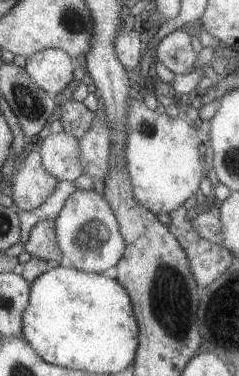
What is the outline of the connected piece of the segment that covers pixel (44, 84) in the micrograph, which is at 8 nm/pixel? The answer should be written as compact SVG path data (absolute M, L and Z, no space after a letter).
M46 48L27 57L24 71L33 83L52 97L72 82L70 55L58 48Z

